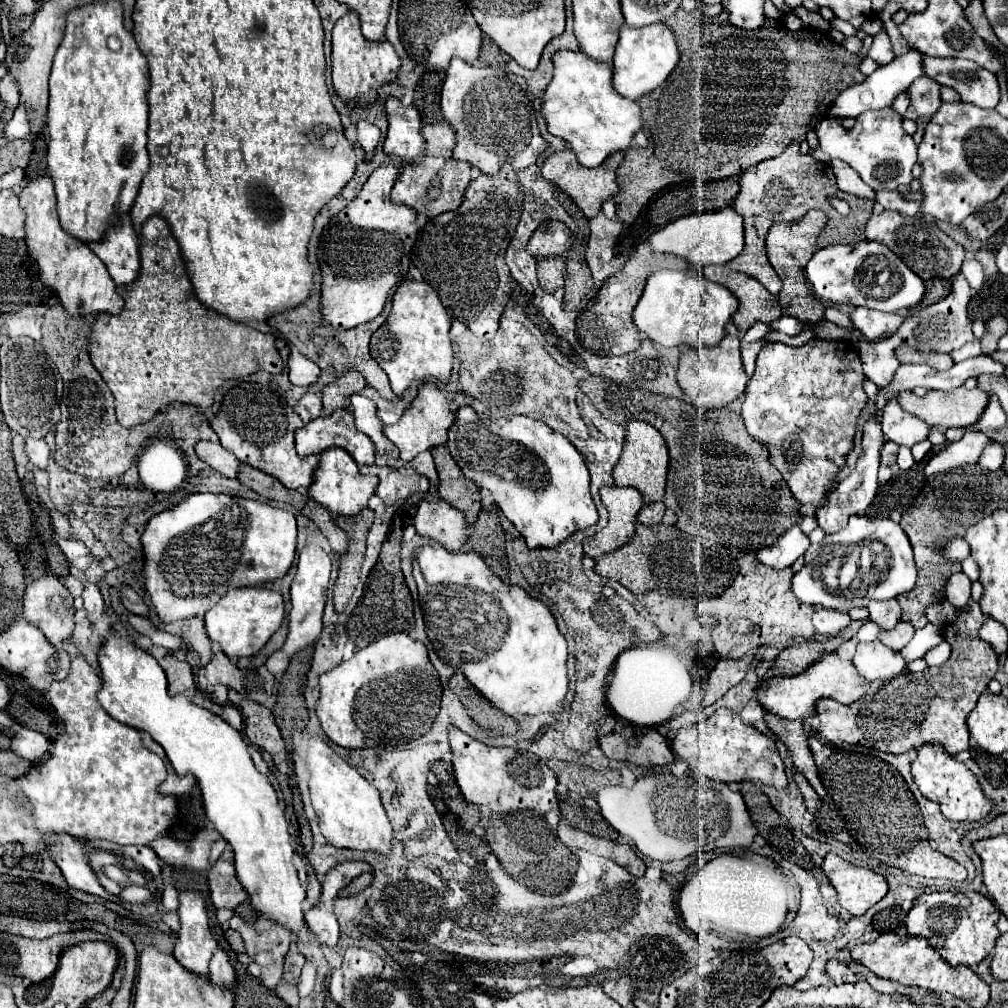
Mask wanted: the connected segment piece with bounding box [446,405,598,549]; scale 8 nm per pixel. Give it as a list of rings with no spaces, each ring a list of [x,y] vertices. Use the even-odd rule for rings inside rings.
[[[464,405],[448,429],[446,445],[466,479],[494,495],[496,505],[532,549],[556,547],[574,531],[598,521],[596,505],[590,497],[590,475],[582,455],[546,423],[522,415],[496,421],[480,419],[470,405]]]

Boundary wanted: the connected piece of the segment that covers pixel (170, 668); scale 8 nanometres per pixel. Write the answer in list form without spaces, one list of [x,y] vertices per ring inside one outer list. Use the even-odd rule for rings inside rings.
[[[164,655],[158,663],[166,671],[166,677],[168,677],[168,693],[170,695],[182,693],[186,697],[194,697],[196,683],[194,683],[192,667],[190,667],[188,661],[180,661],[176,655]]]

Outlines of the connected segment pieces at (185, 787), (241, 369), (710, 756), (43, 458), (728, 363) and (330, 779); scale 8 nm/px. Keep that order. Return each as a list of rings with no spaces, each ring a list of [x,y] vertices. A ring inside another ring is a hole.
[[[168,765],[168,779],[158,787],[158,791],[162,795],[172,795],[172,797],[184,797],[192,787],[194,787],[196,779],[192,775],[186,777],[178,777],[176,771]]]
[[[152,215],[140,231],[144,243],[140,245],[140,271],[136,281],[118,285],[118,293],[124,297],[124,309],[120,315],[100,313],[92,325],[88,353],[92,365],[100,371],[108,389],[116,401],[116,417],[122,427],[150,421],[172,401],[190,403],[198,407],[212,407],[214,391],[226,381],[240,375],[250,375],[260,369],[268,373],[282,371],[282,359],[274,345],[274,335],[260,333],[248,325],[234,323],[224,315],[208,311],[196,297],[190,277],[186,273],[180,247],[170,233],[168,223],[160,215]]]
[[[718,709],[706,721],[682,727],[672,741],[672,751],[690,765],[696,779],[714,779],[724,783],[760,781],[778,789],[788,785],[776,743],[756,727],[742,723],[740,715],[732,709]]]
[[[26,439],[26,453],[28,453],[28,459],[30,459],[30,463],[34,467],[38,467],[38,469],[48,467],[50,447],[46,445],[46,441],[42,441],[42,439]]]
[[[726,335],[712,349],[692,347],[688,353],[682,353],[678,365],[678,383],[698,409],[718,409],[732,403],[744,393],[748,383],[748,375],[740,359],[740,339]]]
[[[314,735],[308,743],[308,771],[310,771],[310,799],[320,821],[322,835],[336,847],[378,851],[388,855],[392,845],[392,825],[380,803],[380,793],[372,787],[356,767],[348,765],[336,755],[322,737]]]

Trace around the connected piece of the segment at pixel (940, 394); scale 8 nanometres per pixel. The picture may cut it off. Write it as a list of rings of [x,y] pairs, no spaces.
[[[956,387],[952,391],[928,391],[926,395],[918,397],[913,392],[901,392],[898,396],[898,403],[908,413],[918,415],[920,419],[924,419],[930,427],[936,427],[940,431],[946,431],[950,427],[968,427],[972,423],[978,421],[980,413],[984,411],[986,403],[988,403],[988,393],[976,389],[966,389],[966,387]]]

